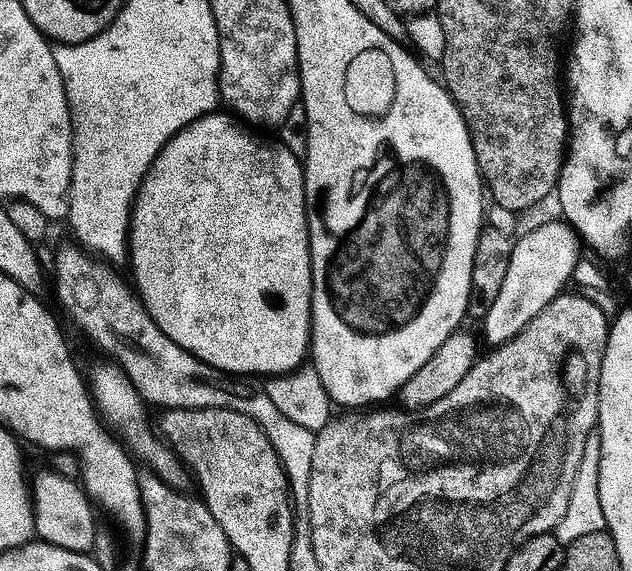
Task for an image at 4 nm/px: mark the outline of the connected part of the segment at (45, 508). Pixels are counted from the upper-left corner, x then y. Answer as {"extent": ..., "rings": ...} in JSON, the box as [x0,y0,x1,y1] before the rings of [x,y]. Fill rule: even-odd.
{"extent":[32,472,98,555],"rings":[[[48,472],[34,482],[32,495],[36,533],[41,541],[79,554],[89,555],[93,551],[98,529],[94,516],[96,510],[87,491],[77,481],[75,483],[60,474]]]}

